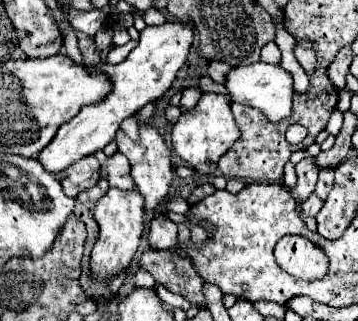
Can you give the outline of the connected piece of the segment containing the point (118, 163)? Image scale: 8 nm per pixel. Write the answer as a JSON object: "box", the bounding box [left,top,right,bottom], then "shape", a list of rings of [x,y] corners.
{"box":[102,153,134,191],"shape":[[[114,153],[102,163],[102,179],[110,183],[110,187],[128,191],[134,189],[134,179],[130,175],[130,163],[122,153]]]}

